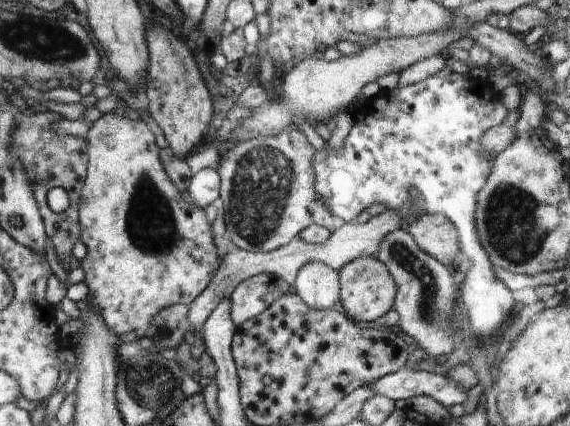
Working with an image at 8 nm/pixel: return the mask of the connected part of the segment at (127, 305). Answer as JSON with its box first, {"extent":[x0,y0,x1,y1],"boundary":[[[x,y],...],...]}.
{"extent":[75,112,220,342],"boundary":[[[112,112],[101,115],[97,121],[89,127],[89,133],[86,138],[88,167],[83,188],[81,189],[80,200],[75,203],[78,209],[78,221],[80,225],[80,241],[87,247],[87,255],[81,262],[81,268],[87,272],[87,278],[84,281],[89,288],[89,296],[93,304],[101,311],[99,315],[107,323],[107,327],[119,337],[120,342],[137,342],[145,334],[148,319],[151,319],[155,313],[171,305],[181,304],[189,306],[211,283],[215,277],[220,260],[218,259],[216,244],[213,239],[212,226],[207,220],[204,209],[196,207],[193,203],[188,203],[181,197],[181,190],[165,173],[161,161],[159,161],[159,148],[155,143],[154,134],[147,126],[145,121],[131,120],[127,114],[113,115]]]}

